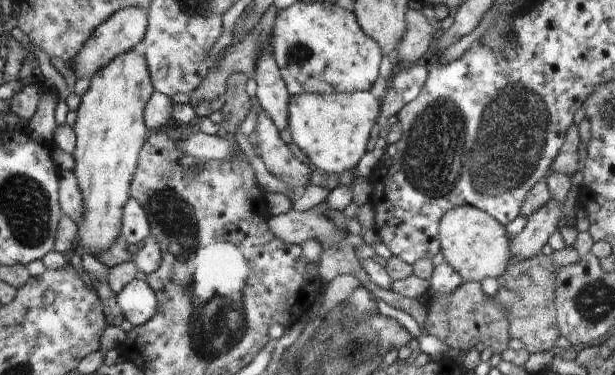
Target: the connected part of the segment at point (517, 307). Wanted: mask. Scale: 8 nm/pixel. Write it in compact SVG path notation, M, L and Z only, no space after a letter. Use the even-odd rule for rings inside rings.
M573 247L553 251L550 255L539 253L528 259L512 255L507 270L497 278L500 286L493 298L496 306L501 304L510 312L510 338L519 338L530 353L551 351L556 346L555 340L560 336L554 293L556 274L560 268L575 264L580 257Z

